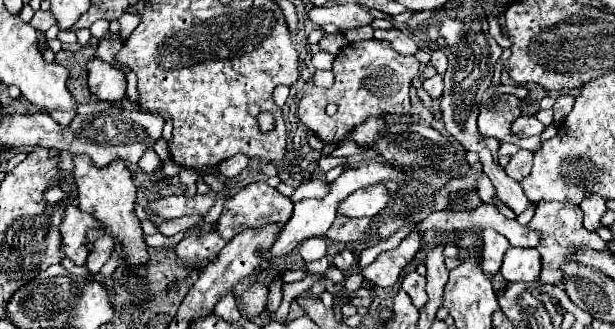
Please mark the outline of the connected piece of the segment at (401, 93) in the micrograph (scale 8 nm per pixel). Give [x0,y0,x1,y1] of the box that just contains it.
[298,41,420,143]

